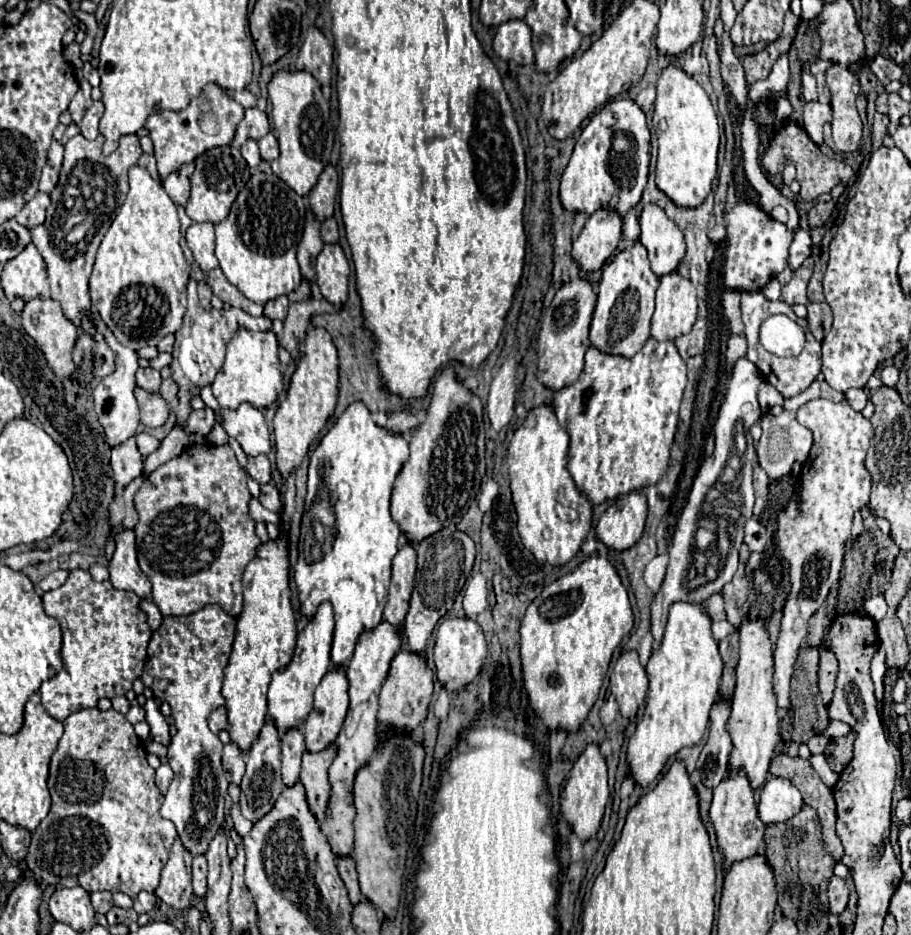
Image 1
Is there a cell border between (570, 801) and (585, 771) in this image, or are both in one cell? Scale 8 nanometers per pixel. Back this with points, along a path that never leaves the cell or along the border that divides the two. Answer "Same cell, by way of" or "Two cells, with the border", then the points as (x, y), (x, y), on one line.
Same cell, by way of (571, 789), (581, 780)

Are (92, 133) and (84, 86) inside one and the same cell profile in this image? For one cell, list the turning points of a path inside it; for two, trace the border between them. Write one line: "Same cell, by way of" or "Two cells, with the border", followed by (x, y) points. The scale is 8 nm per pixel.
Two cells, with the border (78, 125), (81, 123), (81, 120), (83, 119), (85, 112), (90, 108), (90, 105), (92, 105), (92, 103), (94, 102)

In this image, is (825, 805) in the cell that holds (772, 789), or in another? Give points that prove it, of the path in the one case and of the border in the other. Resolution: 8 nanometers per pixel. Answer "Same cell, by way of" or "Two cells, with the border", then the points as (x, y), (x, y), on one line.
Two cells, with the border (771, 776), (783, 777), (787, 778), (787, 780), (790, 780), (799, 789), (799, 792), (801, 792), (804, 800), (804, 805)

